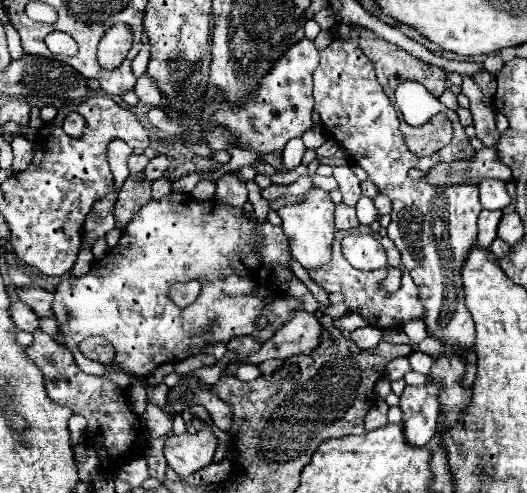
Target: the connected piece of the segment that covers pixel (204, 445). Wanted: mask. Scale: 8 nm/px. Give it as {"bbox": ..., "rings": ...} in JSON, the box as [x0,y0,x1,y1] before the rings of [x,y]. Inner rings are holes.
{"bbox":[165,426,217,476],"rings":[[[205,426],[195,434],[169,436],[165,440],[165,458],[179,476],[189,476],[213,462],[215,448],[217,438],[213,436],[211,428]]]}

